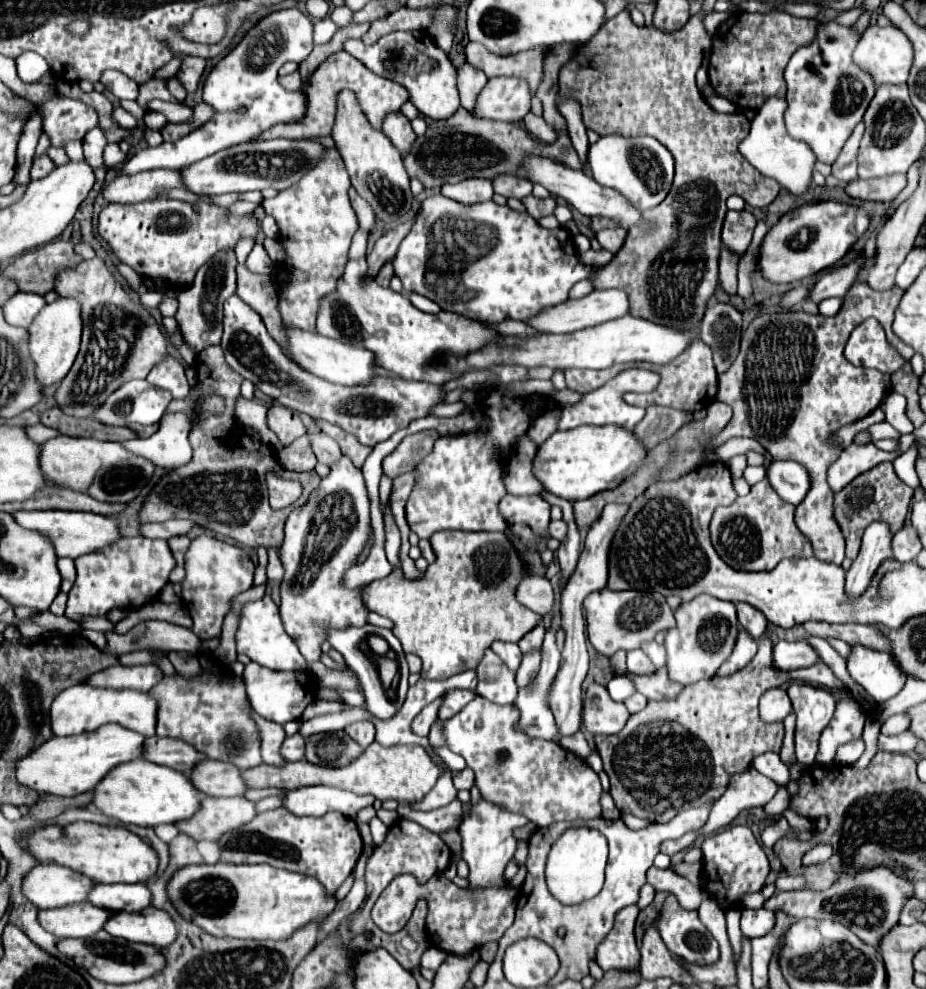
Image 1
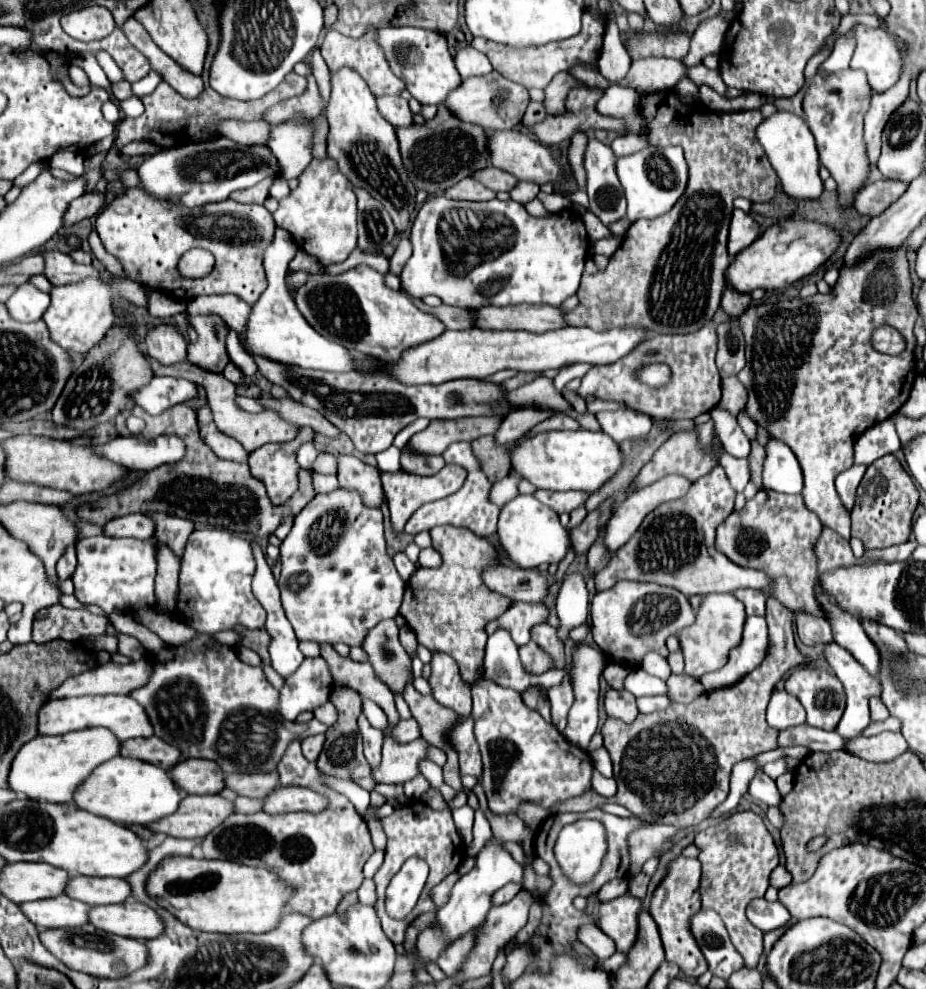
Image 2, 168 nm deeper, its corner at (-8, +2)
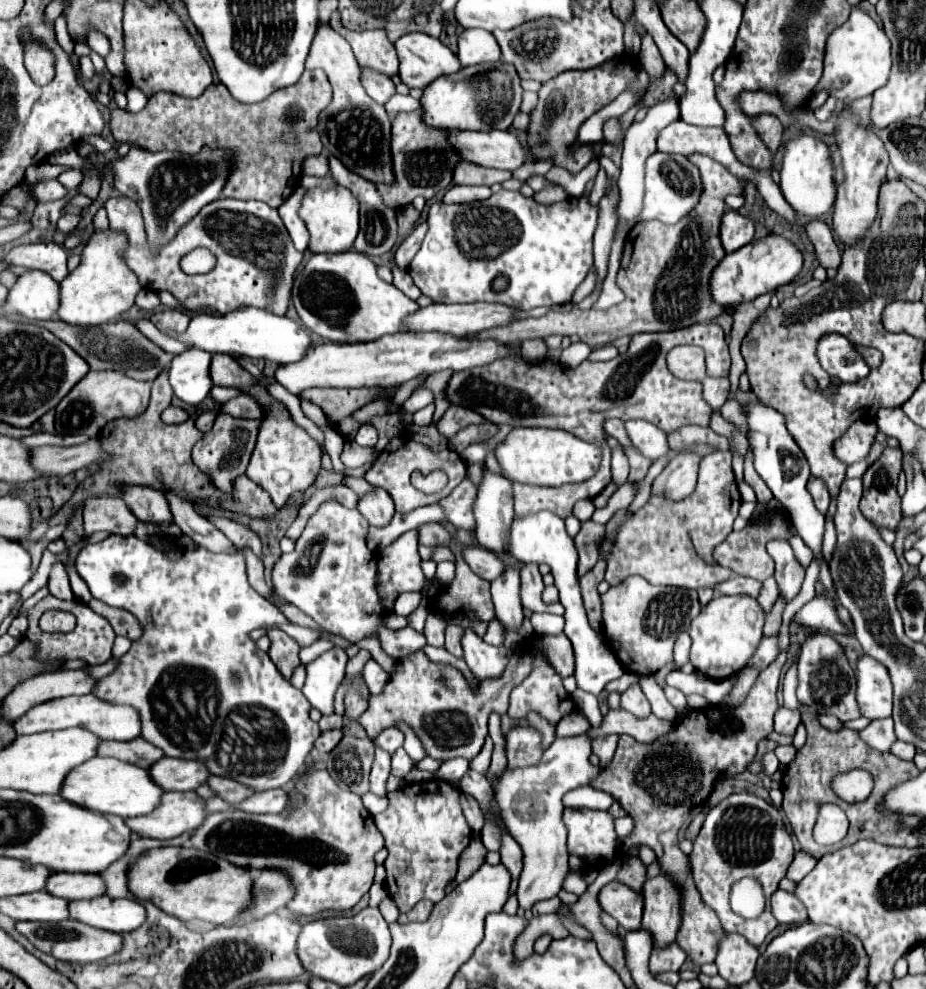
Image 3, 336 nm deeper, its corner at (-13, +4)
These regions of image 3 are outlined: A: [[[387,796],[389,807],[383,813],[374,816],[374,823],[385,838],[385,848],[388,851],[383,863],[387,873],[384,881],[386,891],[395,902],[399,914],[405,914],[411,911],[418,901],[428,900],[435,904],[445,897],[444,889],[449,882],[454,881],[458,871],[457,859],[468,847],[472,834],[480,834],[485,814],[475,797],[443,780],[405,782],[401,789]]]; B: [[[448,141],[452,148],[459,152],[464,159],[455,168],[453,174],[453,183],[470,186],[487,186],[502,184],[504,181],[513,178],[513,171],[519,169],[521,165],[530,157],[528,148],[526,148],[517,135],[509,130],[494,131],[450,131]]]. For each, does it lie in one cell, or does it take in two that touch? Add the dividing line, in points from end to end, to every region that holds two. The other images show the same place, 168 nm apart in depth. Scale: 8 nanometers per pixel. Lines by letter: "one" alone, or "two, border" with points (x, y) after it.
A: two, border (461, 791), (457, 800), (464, 819), (473, 832)
B: two, border (464, 161), (510, 170), (512, 172)

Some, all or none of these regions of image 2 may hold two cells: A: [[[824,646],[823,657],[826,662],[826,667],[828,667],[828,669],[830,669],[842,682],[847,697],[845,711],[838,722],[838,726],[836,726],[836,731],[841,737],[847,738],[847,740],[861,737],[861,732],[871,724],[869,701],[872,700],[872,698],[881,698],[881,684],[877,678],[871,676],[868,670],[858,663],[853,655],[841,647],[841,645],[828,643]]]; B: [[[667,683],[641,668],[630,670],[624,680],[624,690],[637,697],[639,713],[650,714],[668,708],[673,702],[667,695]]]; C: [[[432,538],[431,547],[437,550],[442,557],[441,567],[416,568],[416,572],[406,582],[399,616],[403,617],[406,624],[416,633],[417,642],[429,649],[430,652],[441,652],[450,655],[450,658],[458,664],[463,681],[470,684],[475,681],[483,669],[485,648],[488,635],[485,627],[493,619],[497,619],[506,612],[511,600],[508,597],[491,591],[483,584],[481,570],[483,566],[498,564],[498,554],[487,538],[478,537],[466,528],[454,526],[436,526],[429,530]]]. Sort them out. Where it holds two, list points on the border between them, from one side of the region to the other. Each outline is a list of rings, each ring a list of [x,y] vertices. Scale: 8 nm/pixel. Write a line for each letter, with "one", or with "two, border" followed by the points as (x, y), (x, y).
A: one
B: two, border (666, 694), (642, 695), (637, 698)
C: one

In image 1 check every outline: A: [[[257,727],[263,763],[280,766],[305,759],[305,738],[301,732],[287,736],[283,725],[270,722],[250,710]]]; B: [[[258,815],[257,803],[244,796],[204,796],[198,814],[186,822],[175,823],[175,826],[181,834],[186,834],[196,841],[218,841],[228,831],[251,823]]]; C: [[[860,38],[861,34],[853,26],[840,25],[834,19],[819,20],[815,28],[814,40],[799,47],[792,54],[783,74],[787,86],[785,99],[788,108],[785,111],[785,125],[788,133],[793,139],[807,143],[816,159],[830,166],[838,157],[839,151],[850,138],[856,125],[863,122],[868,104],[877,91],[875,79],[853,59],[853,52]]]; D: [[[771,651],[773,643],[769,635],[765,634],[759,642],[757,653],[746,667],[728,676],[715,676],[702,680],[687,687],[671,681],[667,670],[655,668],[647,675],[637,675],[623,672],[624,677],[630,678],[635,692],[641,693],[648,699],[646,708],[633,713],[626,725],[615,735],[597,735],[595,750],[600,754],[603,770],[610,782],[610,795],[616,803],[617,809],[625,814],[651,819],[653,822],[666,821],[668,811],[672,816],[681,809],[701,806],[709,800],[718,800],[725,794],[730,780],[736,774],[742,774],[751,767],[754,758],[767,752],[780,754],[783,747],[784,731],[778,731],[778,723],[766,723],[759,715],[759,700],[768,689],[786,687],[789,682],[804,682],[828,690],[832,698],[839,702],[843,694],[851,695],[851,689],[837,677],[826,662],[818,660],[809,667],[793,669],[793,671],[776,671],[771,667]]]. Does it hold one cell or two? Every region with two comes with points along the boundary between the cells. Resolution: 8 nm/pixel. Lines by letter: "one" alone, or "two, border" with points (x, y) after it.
A: two, border (287, 736), (282, 740), (278, 751), (285, 761)
B: one
C: one
D: two, border (683, 687), (671, 699), (648, 700)

